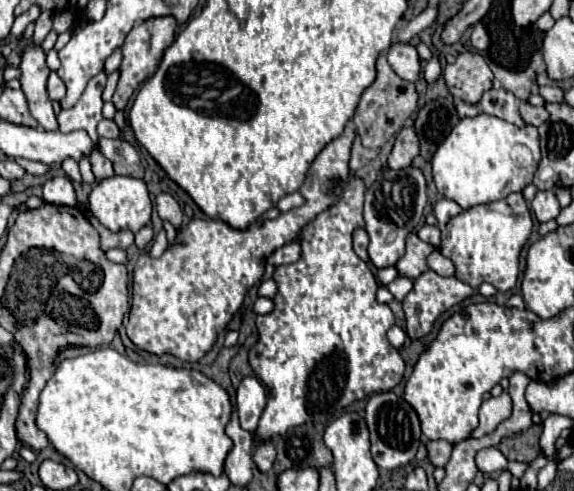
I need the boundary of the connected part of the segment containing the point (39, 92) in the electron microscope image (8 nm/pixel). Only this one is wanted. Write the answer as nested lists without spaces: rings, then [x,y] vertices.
[[[40,47],[24,49],[22,61],[20,61],[20,69],[22,69],[20,83],[22,83],[22,91],[26,93],[32,117],[46,131],[56,131],[58,121],[56,121],[56,113],[52,109],[52,101],[46,91],[46,79],[48,79],[50,69],[46,67],[44,57],[46,55]]]

